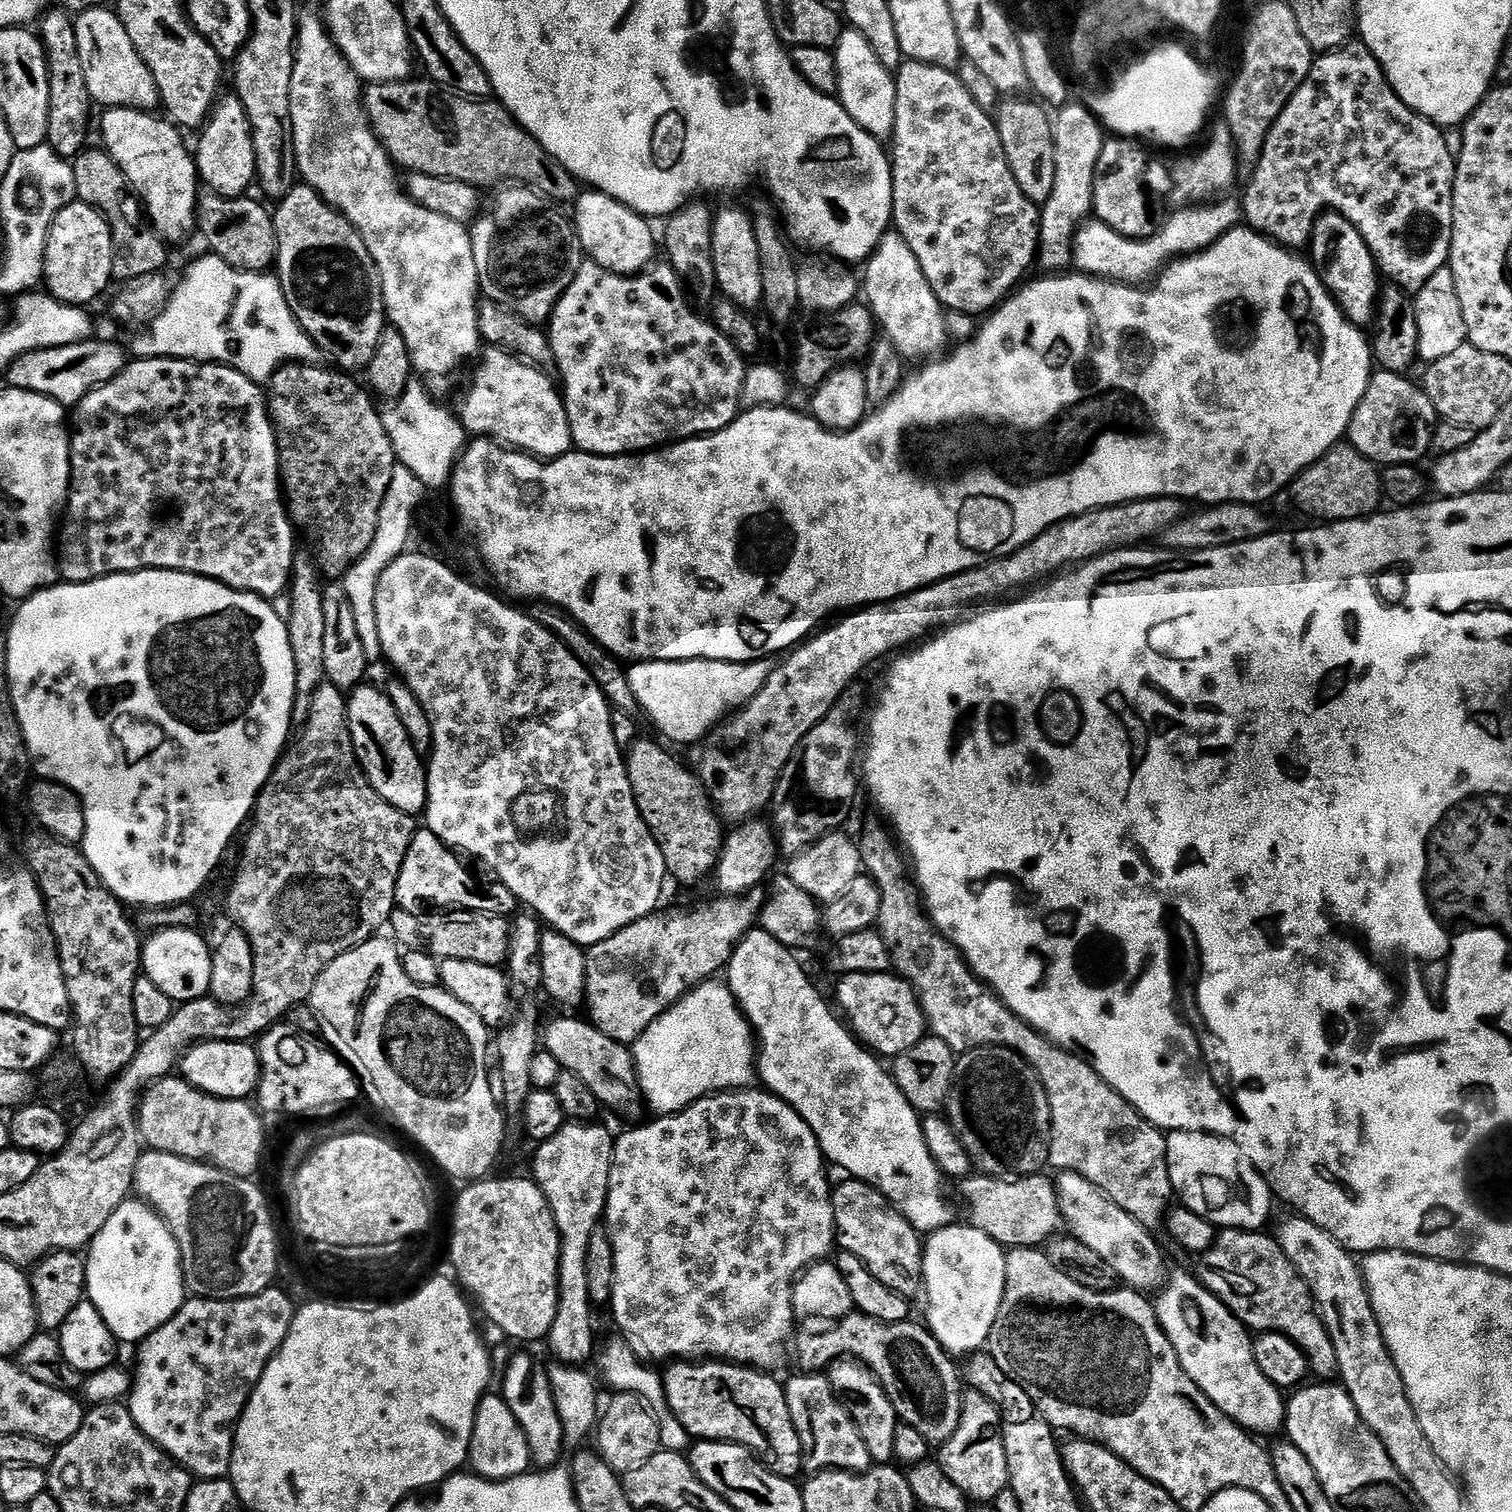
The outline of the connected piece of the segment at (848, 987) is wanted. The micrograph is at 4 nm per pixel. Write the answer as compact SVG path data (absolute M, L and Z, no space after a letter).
M895 971L878 974L845 972L837 980L840 981L836 984L835 1007L842 1013L856 1039L877 1057L900 1056L923 1043L929 1035L928 1019L920 1005L920 996L908 980L897 976Z

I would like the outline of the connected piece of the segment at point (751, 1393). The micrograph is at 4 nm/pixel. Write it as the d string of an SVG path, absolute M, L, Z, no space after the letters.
M672 1362L667 1368L663 1378L668 1406L671 1415L680 1421L689 1437L697 1441L724 1440L727 1444L741 1444L761 1457L779 1476L799 1477L800 1467L803 1469L806 1464L804 1444L792 1421L785 1385L780 1385L775 1375L731 1362Z

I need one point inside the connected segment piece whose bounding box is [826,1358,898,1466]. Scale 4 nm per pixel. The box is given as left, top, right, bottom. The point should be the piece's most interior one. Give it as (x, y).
(866, 1400)

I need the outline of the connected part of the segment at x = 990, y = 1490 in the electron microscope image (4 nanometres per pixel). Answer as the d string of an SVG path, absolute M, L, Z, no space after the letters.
M972 1390L969 1393L963 1397L964 1409L960 1412L958 1430L939 1449L938 1463L946 1478L950 1478L969 1501L996 1500L1009 1487L1002 1413L981 1392Z

